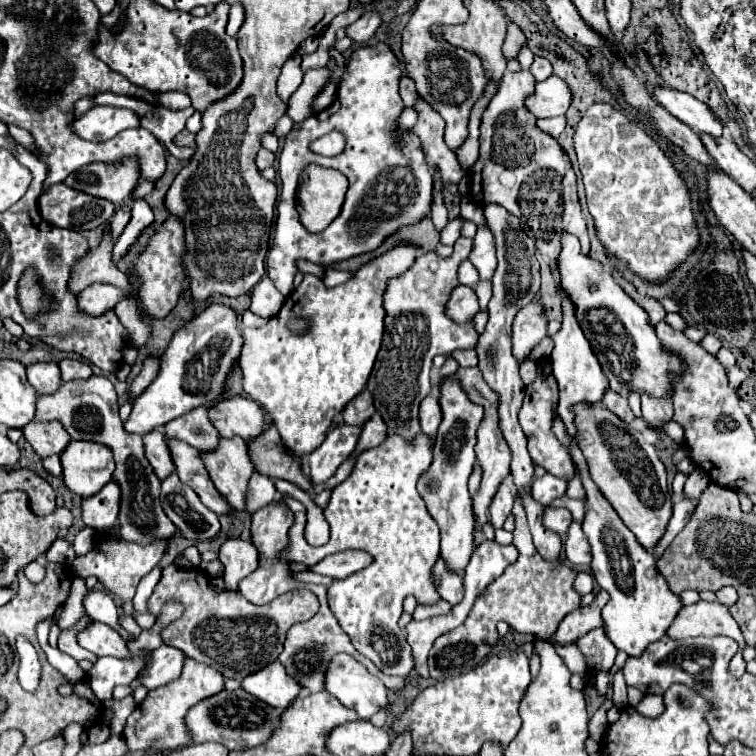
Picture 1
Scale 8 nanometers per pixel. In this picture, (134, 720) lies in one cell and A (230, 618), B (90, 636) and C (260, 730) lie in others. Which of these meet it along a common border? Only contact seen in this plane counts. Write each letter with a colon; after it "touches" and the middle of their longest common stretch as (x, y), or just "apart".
A: touches (207, 665)
B: apart
C: touches (195, 705)

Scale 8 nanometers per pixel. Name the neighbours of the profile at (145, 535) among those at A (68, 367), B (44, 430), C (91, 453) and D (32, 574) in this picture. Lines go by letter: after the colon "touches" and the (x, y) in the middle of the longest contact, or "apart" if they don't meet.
A: touches (79, 379)
B: touches (59, 422)
C: touches (102, 445)
D: apart

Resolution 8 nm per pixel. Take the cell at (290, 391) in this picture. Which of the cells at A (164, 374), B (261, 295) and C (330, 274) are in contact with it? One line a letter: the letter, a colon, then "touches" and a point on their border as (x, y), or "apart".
A: touches (242, 346)
B: touches (280, 308)
C: touches (335, 285)

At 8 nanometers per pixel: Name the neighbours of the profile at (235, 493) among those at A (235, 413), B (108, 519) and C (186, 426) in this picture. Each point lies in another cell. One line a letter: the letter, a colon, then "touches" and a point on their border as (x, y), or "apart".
A: touches (234, 436)
B: apart
C: touches (214, 448)

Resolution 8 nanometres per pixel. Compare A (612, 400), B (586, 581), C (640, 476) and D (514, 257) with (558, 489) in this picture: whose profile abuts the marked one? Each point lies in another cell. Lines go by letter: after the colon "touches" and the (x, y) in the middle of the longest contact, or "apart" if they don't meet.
A: apart
B: apart
C: apart
D: touches (533, 497)

